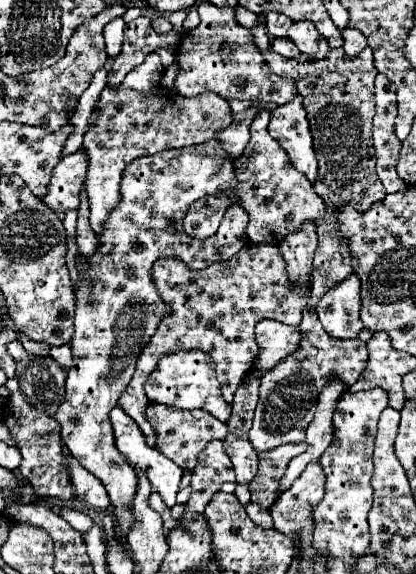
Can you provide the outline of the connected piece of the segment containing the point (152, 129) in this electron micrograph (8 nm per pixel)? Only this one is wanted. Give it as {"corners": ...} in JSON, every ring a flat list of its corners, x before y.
{"corners":[[106,87,100,95,98,115,92,115,98,121,94,125,88,125,88,131,84,135,84,149,86,149,88,161,90,161,88,175,86,175,86,191,88,191,88,199,90,199,90,225,96,231,96,235,102,233,102,225,104,225,110,209,114,209,120,201,120,193,118,193,120,175,132,159,142,157,142,155,154,155,164,149,188,147,188,145,198,145,198,143,210,141,216,137,216,133,220,133,232,121,232,111,230,111,228,101,212,91,202,91,198,97,192,97,192,99,184,99,184,97,176,95,176,99,170,97,164,107,154,107,154,103,160,103,160,97,136,93,134,89,116,91,116,89]]}

